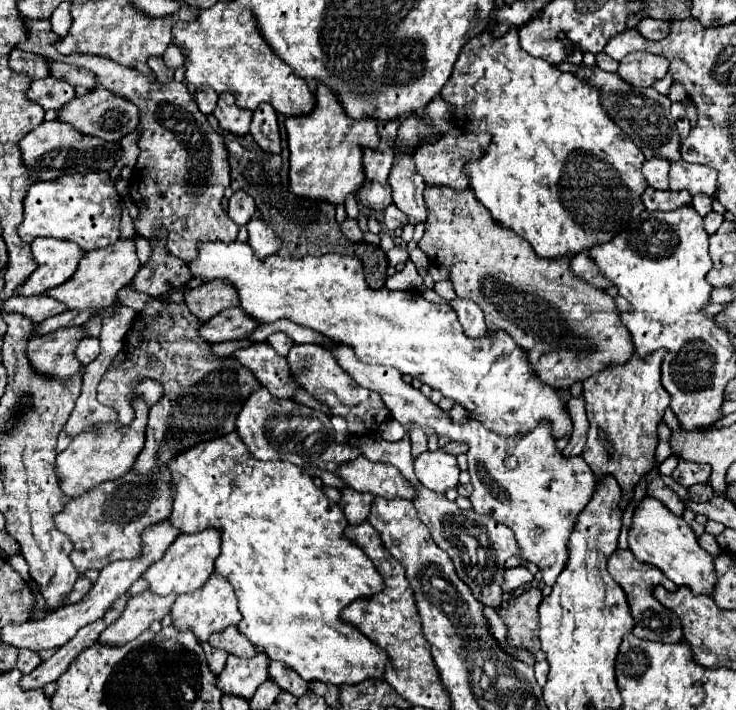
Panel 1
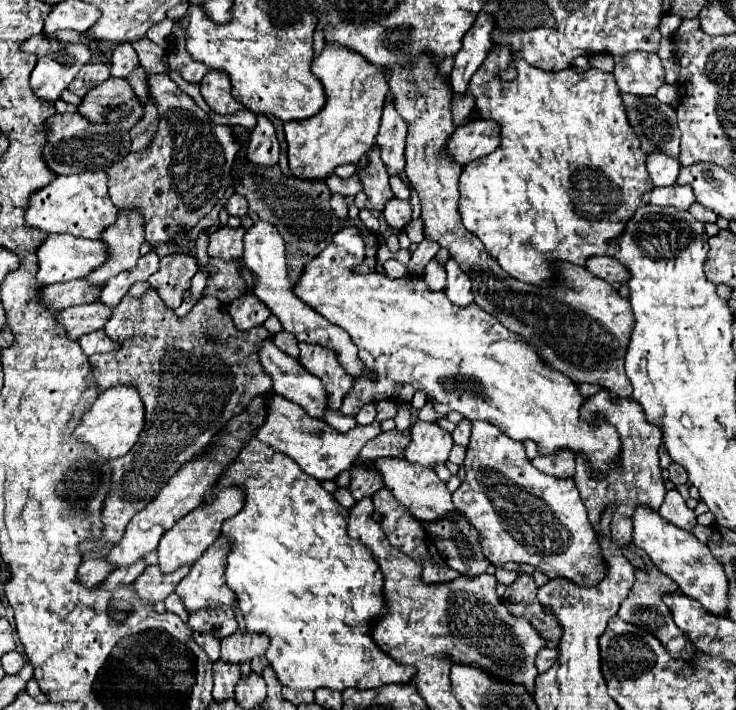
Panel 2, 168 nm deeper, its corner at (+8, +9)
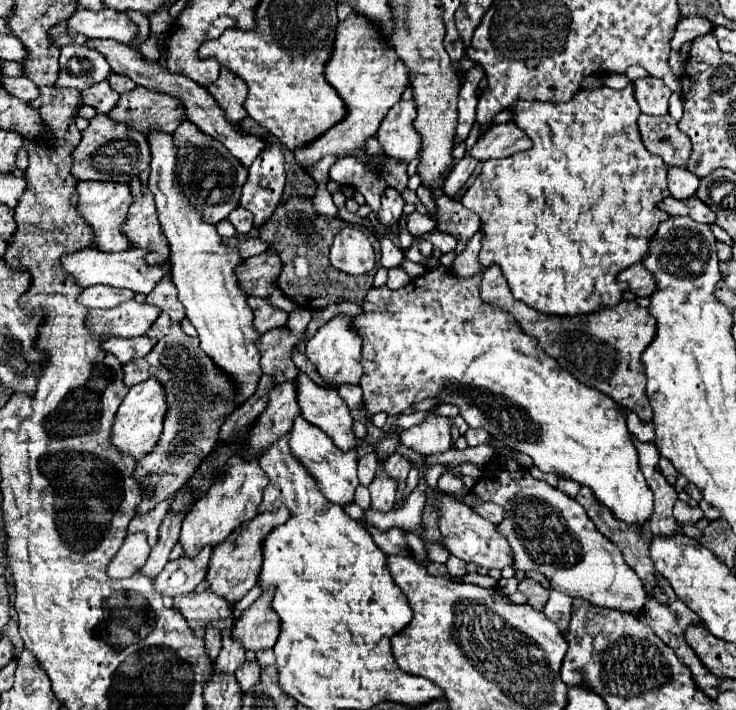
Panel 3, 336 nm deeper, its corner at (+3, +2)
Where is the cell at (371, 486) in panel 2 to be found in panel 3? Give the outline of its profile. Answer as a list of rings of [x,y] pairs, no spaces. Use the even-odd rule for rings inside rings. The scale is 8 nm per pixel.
[[[392,453],[392,455],[384,461],[384,473],[386,473],[390,479],[394,479],[396,483],[404,483],[410,465],[412,465],[412,463],[410,463],[406,457],[402,457],[402,455],[398,455],[398,453]]]

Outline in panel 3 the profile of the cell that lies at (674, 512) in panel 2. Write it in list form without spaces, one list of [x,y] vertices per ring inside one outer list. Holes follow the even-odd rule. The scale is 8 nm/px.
[[[676,501],[676,505],[674,505],[674,519],[678,521],[678,525],[682,527],[682,525],[686,525],[686,523],[690,523],[690,525],[694,525],[696,521],[700,521],[704,515],[702,515],[702,511],[700,511],[700,507],[690,507],[688,503],[682,503],[682,501]]]

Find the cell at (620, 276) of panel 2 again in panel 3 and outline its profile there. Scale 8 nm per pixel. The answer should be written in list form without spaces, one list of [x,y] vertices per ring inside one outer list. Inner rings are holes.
[[[632,265],[632,267],[626,267],[624,271],[618,273],[618,281],[624,281],[630,285],[630,291],[636,295],[636,297],[648,297],[652,295],[656,283],[652,279],[652,275],[640,265]]]

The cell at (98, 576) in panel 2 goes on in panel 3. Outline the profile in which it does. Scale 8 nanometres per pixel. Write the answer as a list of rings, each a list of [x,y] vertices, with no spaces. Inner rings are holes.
[[[146,533],[128,535],[122,549],[110,561],[106,575],[110,579],[126,579],[138,571],[140,565],[146,563],[150,553],[150,545],[146,543]]]

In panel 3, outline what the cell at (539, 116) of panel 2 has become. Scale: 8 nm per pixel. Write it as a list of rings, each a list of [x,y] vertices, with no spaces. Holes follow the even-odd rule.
[[[632,83],[620,91],[610,89],[610,87],[598,87],[598,89],[580,89],[570,101],[566,103],[552,103],[552,101],[518,101],[518,105],[514,105],[514,109],[508,109],[508,113],[512,113],[512,121],[526,131],[526,135],[532,139],[532,147],[528,151],[510,155],[506,159],[492,159],[482,163],[482,171],[480,175],[474,179],[474,183],[466,189],[466,193],[460,197],[460,203],[470,209],[472,213],[476,213],[480,217],[480,229],[482,233],[486,233],[486,237],[482,237],[482,251],[480,251],[480,263],[482,267],[488,267],[492,263],[502,267],[502,273],[514,293],[516,299],[524,301],[526,305],[548,313],[548,315],[580,315],[580,313],[594,313],[600,307],[612,307],[622,299],[622,293],[628,289],[626,283],[616,281],[616,275],[638,263],[648,249],[648,241],[650,237],[656,233],[658,223],[662,219],[666,219],[668,215],[658,209],[658,201],[662,201],[664,197],[668,197],[668,187],[666,187],[666,163],[662,161],[662,157],[656,157],[652,153],[646,151],[646,147],[642,145],[640,133],[638,133],[638,125],[636,119],[640,115],[640,107],[634,101],[634,89]]]

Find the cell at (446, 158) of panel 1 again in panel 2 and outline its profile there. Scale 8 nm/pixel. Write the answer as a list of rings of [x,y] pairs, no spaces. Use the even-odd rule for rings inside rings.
[[[471,120],[465,126],[459,126],[449,144],[447,152],[451,158],[465,166],[481,156],[487,156],[501,144],[501,128],[495,120]]]

